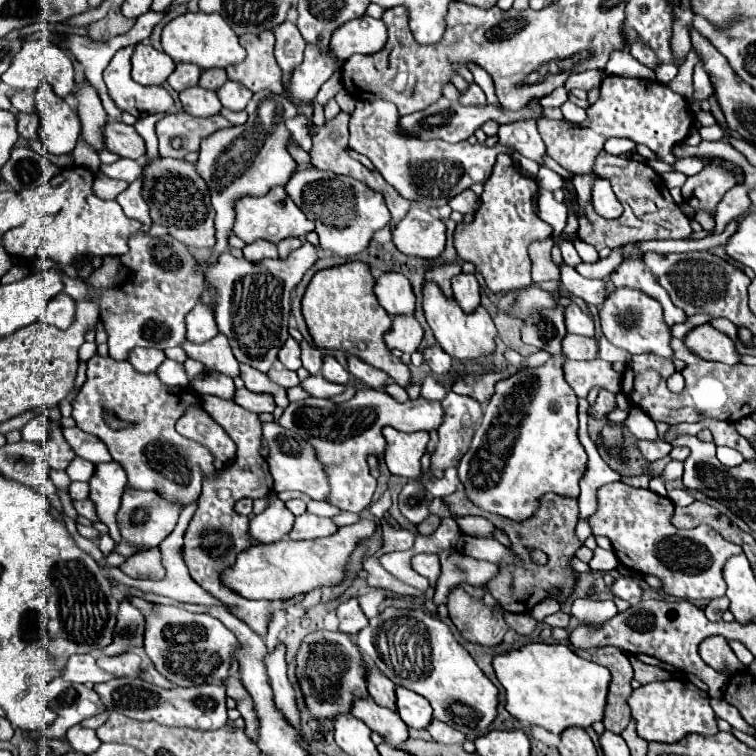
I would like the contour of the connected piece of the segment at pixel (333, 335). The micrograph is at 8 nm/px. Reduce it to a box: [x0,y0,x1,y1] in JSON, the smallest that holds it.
[301,261,411,387]

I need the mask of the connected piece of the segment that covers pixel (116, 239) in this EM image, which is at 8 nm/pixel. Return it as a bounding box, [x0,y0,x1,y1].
[3,165,139,265]

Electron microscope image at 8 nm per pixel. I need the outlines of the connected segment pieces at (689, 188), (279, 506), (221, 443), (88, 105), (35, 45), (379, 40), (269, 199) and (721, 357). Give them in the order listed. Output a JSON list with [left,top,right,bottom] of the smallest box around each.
[[683,161,737,213],[249,491,295,543],[177,407,235,469],[75,81,107,153],[3,41,75,97],[331,15,387,61],[233,187,313,243],[685,323,741,365]]

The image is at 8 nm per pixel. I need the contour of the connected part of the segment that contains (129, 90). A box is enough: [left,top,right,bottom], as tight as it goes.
[103,47,173,119]

